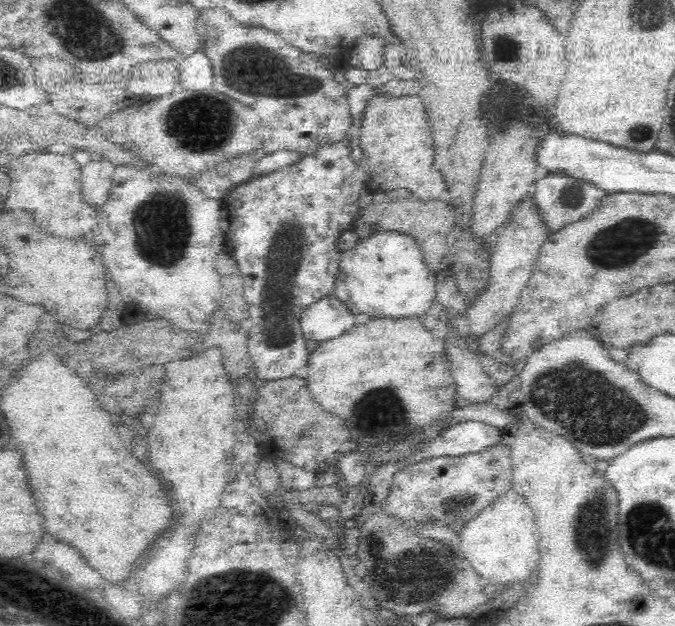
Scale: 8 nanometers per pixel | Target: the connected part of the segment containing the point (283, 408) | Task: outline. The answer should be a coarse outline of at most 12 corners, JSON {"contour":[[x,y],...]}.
{"contour":[[295,376],[260,383],[258,432],[308,473],[351,439]]}

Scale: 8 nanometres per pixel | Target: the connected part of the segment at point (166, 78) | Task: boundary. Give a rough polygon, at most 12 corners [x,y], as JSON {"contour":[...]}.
{"contour":[[179,58],[134,65],[128,90],[154,98],[180,83]]}

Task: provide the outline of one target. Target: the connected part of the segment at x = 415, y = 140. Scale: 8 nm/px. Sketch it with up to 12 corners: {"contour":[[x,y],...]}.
{"contour":[[374,94],[358,167],[374,193],[446,190],[422,100]]}

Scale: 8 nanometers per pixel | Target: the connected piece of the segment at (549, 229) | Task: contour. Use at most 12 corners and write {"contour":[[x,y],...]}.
{"contour":[[548,174],[531,199],[548,236],[583,220],[605,190]]}

